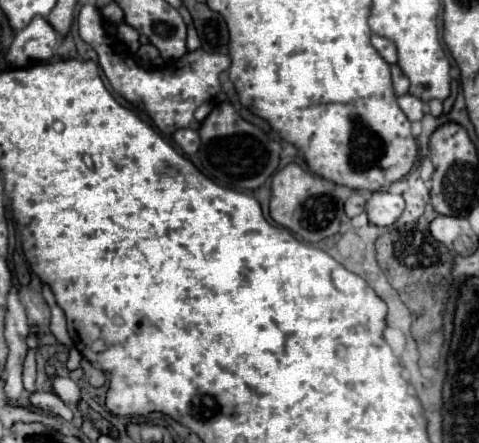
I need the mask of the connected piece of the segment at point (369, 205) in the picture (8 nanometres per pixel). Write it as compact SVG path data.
M376 191L366 201L366 213L370 217L370 223L378 227L392 225L404 211L404 199L402 195L390 193L390 191Z

